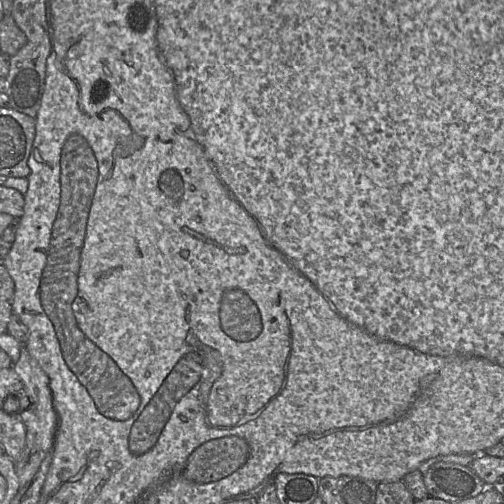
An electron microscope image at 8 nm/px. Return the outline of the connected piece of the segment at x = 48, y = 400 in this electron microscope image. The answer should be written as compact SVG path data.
M22 345L20 358L13 368L23 382L23 400L26 401L25 410L19 407L19 417L24 421L26 427L26 443L20 457L16 460L16 473L19 485L22 487L35 476L46 455L52 454L58 427L58 417L53 405L49 378L37 360L28 352L25 345Z

